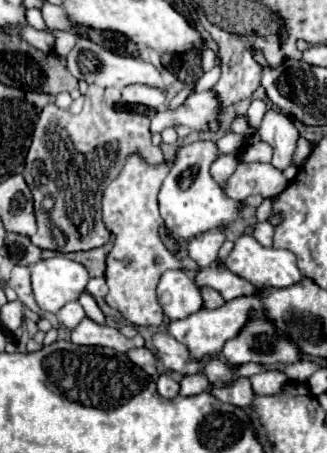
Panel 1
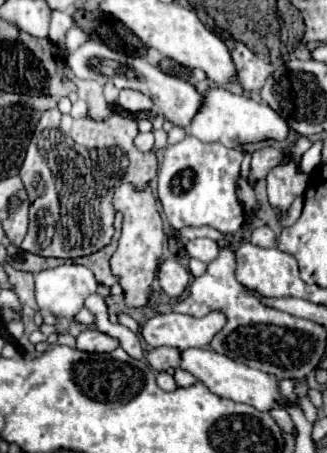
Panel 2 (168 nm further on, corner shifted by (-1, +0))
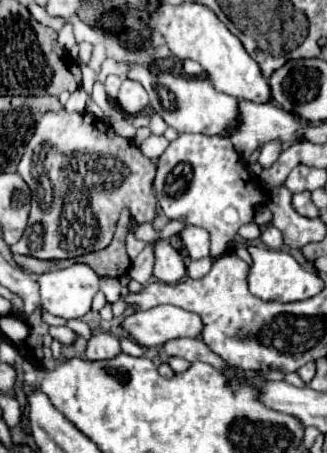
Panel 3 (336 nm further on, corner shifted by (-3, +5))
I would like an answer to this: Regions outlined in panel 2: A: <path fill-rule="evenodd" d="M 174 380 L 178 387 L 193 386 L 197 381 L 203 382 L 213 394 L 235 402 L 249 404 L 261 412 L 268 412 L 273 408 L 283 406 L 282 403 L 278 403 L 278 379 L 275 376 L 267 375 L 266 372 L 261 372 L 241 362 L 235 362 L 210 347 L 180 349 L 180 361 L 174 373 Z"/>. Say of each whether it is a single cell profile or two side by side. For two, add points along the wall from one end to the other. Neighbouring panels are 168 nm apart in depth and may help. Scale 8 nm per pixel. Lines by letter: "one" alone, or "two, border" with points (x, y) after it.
A: two, border (177, 367), (188, 371), (198, 380)

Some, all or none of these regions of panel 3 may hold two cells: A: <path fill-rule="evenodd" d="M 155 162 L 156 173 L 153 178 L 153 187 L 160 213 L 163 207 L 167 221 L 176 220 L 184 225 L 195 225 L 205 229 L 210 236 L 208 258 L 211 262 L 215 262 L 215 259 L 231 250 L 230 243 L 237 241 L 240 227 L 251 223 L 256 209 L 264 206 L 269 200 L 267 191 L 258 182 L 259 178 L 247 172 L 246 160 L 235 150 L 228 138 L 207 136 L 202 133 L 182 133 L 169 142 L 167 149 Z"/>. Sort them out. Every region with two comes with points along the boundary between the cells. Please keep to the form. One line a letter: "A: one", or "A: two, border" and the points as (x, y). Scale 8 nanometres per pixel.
A: one

